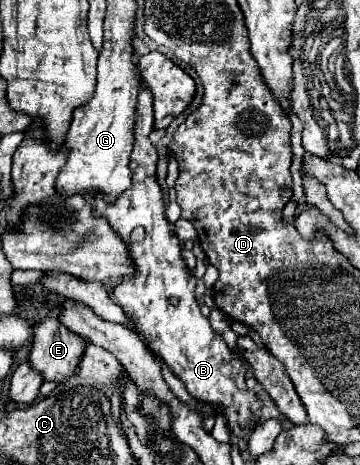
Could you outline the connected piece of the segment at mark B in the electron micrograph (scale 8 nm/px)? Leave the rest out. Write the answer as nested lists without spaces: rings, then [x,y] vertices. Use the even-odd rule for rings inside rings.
[[[140,83],[134,129],[136,141],[130,155],[132,189],[120,193],[112,203],[106,203],[102,193],[94,193],[92,197],[94,215],[104,217],[108,225],[122,237],[128,247],[130,261],[136,269],[132,277],[122,277],[122,281],[114,287],[112,297],[124,309],[124,315],[136,327],[142,341],[150,347],[150,351],[154,351],[154,355],[164,359],[170,371],[186,385],[188,393],[194,399],[214,403],[214,407],[222,405],[224,413],[228,415],[230,429],[236,435],[242,435],[242,425],[252,421],[248,411],[252,411],[254,421],[258,419],[260,401],[244,383],[246,369],[240,357],[228,349],[226,341],[216,331],[212,331],[194,297],[196,277],[186,267],[180,255],[182,243],[174,233],[174,225],[164,215],[162,189],[156,179],[158,153],[148,139],[152,127],[152,93],[144,83]],[[136,225],[142,225],[146,229],[146,239],[140,245],[130,241],[130,233]]]

